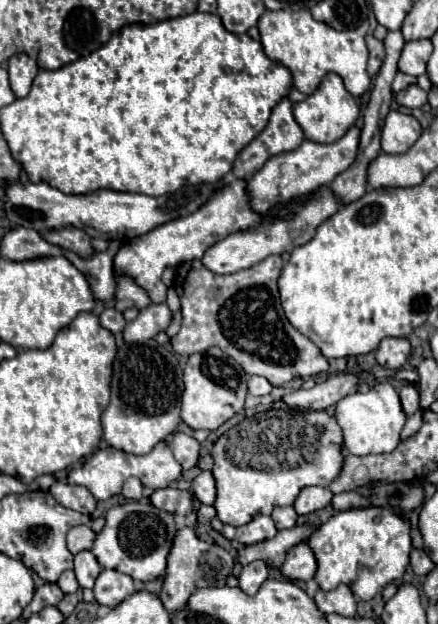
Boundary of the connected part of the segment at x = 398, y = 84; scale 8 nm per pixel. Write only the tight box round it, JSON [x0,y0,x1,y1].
[393,72,417,92]

